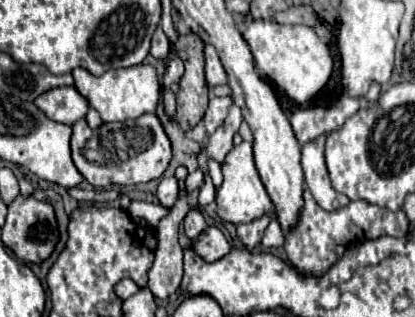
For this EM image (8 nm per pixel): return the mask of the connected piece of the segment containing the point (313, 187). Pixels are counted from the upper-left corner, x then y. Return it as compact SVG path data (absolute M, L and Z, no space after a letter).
M317 138L315 142L309 142L307 146L303 146L301 164L305 172L305 184L311 190L317 204L324 210L333 211L346 206L350 200L333 190L327 174L323 150L325 150L325 138Z

